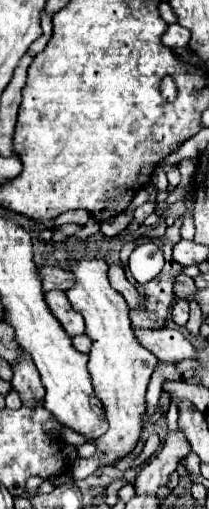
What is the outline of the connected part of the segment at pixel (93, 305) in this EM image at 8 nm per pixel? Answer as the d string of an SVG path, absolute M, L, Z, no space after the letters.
M80 246L78 258L66 260L70 272L74 274L74 286L66 290L66 296L76 312L80 312L86 320L86 334L92 338L92 350L88 360L88 370L94 382L94 390L106 408L106 418L110 428L96 440L98 454L84 460L78 458L72 464L74 480L84 480L94 474L100 464L112 464L122 460L128 452L134 450L140 430L142 430L142 414L146 408L146 388L148 380L156 368L156 356L146 350L134 338L134 330L128 318L128 306L120 292L116 292L108 282L108 262L100 254L100 250L92 250L88 246Z

